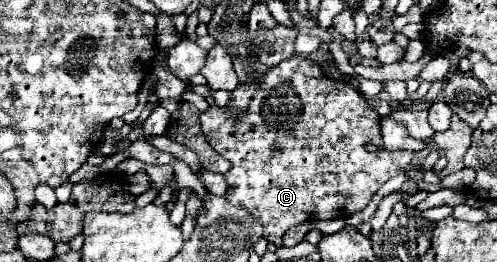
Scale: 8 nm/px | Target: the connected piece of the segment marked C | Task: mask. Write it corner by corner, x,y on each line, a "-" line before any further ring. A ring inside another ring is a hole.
294,56
274,68
276,70
268,70
244,112
213,105
200,114
200,124
208,144
232,162
230,172
224,174
230,186
224,198
250,210
250,214
264,224
264,238
280,246
284,232
300,222
348,218
364,210
386,180
414,166
414,152
388,152
384,148
368,152
364,148
366,142
382,146
378,112
368,106
366,98
358,94
350,82
328,78
312,58
-
272,144
280,146
280,152
272,152

